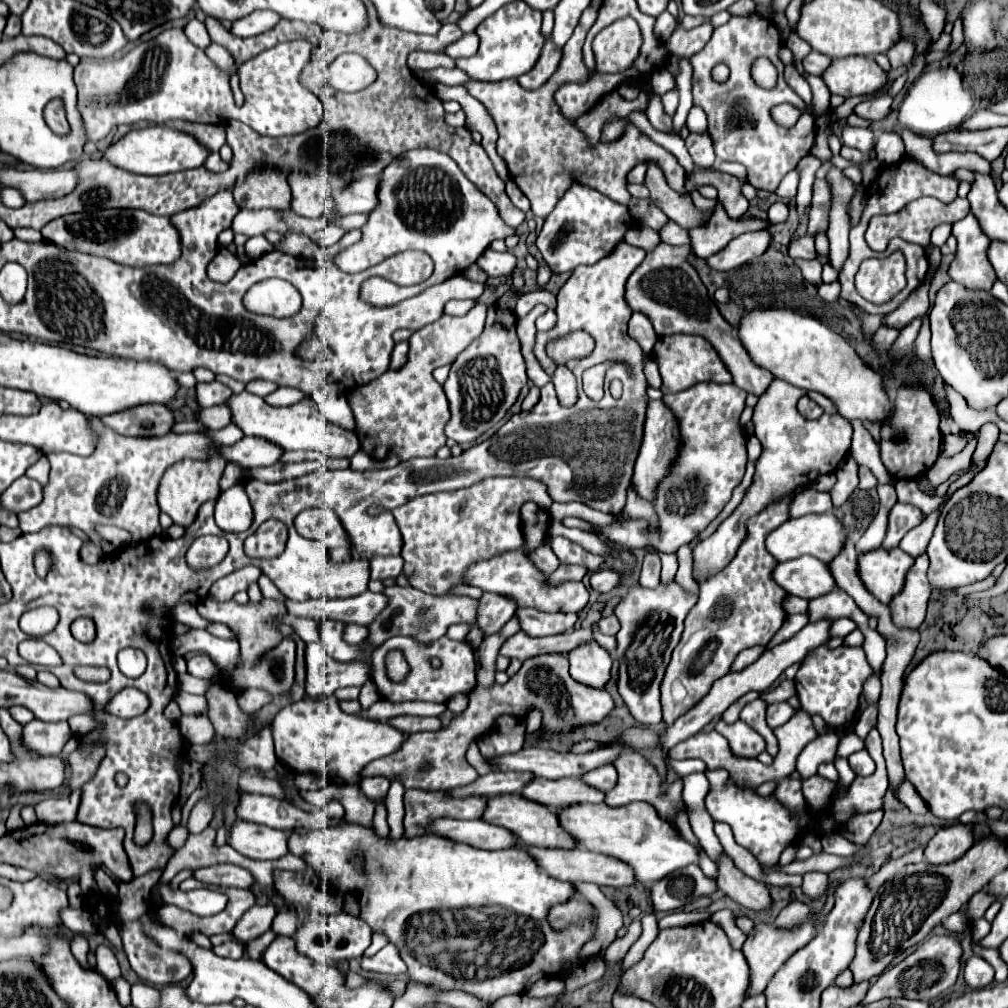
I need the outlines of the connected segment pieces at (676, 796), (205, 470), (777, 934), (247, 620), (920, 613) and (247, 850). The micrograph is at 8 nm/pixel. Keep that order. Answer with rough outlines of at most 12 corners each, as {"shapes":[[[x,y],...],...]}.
{"shapes":[[[625,750],[617,756],[617,786],[607,806],[649,802],[665,818],[681,806],[681,780],[659,782],[647,760]],[[175,462],[157,488],[159,508],[187,528],[221,494],[225,462]],[[811,916],[795,930],[757,924],[743,946],[749,992],[767,982],[813,936]],[[197,604],[203,618],[223,622],[239,636],[241,662],[253,666],[281,642],[271,622],[287,610],[261,604]],[[915,558],[899,596],[889,602],[895,626],[917,630],[931,594],[929,558]],[[235,820],[227,844],[251,860],[287,854],[289,834]]]}

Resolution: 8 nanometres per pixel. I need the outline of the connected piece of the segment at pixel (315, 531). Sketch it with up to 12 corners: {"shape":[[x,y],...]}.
{"shape":[[309,508],[295,530],[325,544],[335,560],[351,558],[349,538],[329,508]]}

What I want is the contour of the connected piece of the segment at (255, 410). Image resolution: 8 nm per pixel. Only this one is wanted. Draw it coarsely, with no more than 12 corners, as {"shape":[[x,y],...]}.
{"shape":[[241,392],[233,424],[285,450],[333,458],[359,450],[355,432],[313,418],[307,402],[273,408]]}

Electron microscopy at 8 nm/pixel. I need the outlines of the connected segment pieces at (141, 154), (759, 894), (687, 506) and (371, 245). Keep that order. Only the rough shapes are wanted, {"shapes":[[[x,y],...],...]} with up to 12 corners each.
{"shapes":[[[165,126],[131,130],[103,152],[147,176],[199,168],[207,148]],[[721,854],[717,886],[733,902],[749,910],[773,904],[763,882],[737,872]],[[745,390],[665,394],[681,450],[655,490],[659,530],[615,514],[625,548],[677,552],[731,500],[747,464]],[[439,150],[379,178],[363,238],[333,258],[363,272],[405,250],[435,262],[425,288],[515,234]]]}

